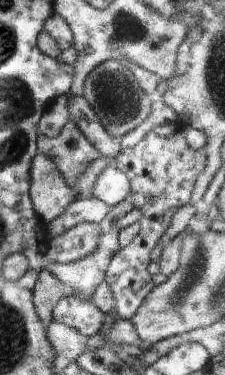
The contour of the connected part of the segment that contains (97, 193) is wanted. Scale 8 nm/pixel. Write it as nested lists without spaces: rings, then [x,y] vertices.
[[[109,166],[94,182],[93,197],[112,207],[124,202],[130,190],[131,187],[127,175],[124,175],[118,168]]]

